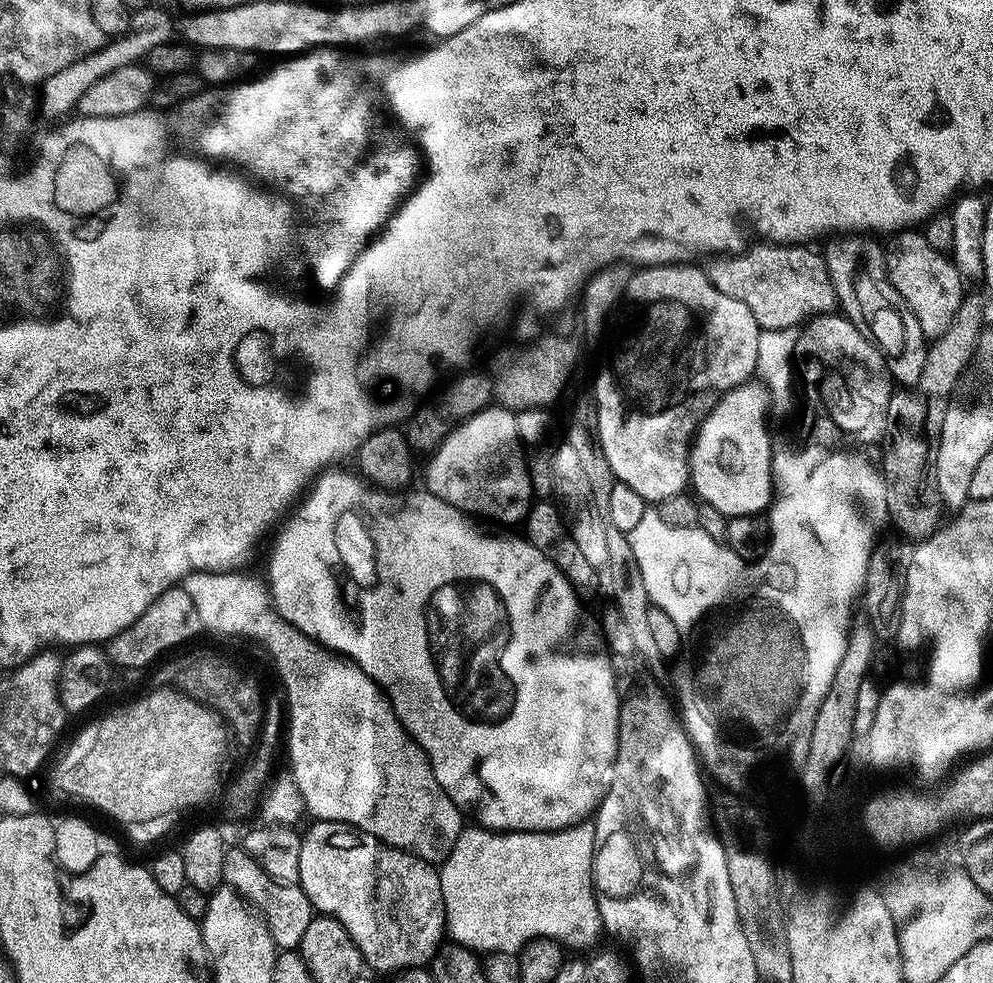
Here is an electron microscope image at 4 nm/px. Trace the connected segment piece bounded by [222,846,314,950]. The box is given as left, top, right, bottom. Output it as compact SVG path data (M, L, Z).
M229 847L222 858L222 874L224 884L232 888L238 895L243 896L245 901L258 913L277 949L296 950L302 942L302 934L306 934L306 926L310 926L314 915L314 909L310 898L306 898L299 884L280 884L270 874L266 874L263 864L243 847Z

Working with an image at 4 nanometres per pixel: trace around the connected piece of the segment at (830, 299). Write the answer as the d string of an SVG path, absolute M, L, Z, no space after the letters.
M757 243L747 250L713 259L707 265L708 281L722 294L738 298L754 314L761 330L796 328L813 316L827 316L838 304L836 290L823 255L808 246Z

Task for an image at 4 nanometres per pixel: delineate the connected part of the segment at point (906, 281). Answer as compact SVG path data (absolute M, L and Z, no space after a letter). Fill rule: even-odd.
M905 230L895 233L886 244L884 257L888 267L888 281L898 290L902 302L918 318L925 340L931 342L950 330L962 302L966 299L966 281L956 265L945 253L930 246L925 233L920 230Z

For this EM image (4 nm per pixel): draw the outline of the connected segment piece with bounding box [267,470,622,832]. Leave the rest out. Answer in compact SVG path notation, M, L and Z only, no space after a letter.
M325 470L316 477L310 488L312 500L305 499L303 501L303 503L305 502L304 508L297 507L287 517L283 527L279 529L279 532L281 531L280 537L277 538L276 545L272 548L272 557L268 560L269 577L267 576L270 581L270 600L274 605L275 612L286 622L293 624L302 634L312 637L316 643L325 645L330 651L349 660L357 661L360 669L374 683L384 689L392 704L394 714L400 720L400 725L411 734L416 745L428 755L428 761L434 770L434 778L438 778L438 786L442 786L442 790L446 790L446 794L459 806L461 813L467 814L469 817L472 815L476 819L473 821L479 827L487 828L493 832L561 832L564 828L573 828L574 825L587 821L599 808L602 798L607 794L610 786L612 766L618 750L618 726L620 725L622 696L616 690L616 679L612 673L612 657L603 636L601 636L601 631L593 621L591 624L588 620L580 620L581 601L578 599L576 589L572 587L571 582L564 577L562 570L558 570L558 566L554 566L554 562L550 562L550 558L546 558L542 554L542 550L538 550L528 539L521 538L519 535L517 535L518 537L487 536L482 529L475 528L471 524L473 521L465 513L446 502L442 502L442 498L438 498L433 492L427 490L422 492L424 508L380 508L380 500L375 496L377 493L359 475L353 474L351 476L348 472L336 471L340 470Z

